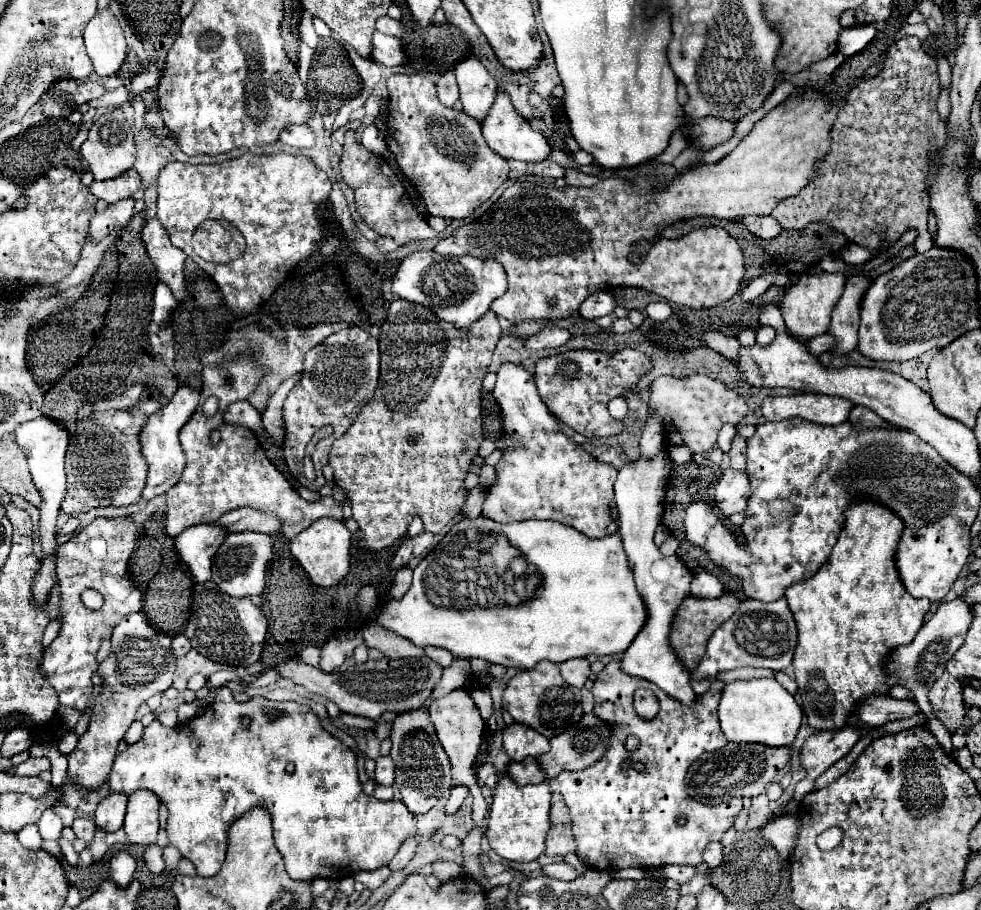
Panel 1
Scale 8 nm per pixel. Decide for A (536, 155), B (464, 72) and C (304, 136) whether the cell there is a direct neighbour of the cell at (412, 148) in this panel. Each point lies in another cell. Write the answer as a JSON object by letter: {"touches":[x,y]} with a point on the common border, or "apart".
{"A":{"touches":[489,145]},"B":{"touches":[470,116]},"C":"apart"}

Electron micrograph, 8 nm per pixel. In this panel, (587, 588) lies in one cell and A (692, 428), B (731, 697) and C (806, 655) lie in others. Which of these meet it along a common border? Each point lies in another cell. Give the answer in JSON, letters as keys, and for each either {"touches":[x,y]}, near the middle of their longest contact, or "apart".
{"A":"apart","B":"apart","C":"apart"}

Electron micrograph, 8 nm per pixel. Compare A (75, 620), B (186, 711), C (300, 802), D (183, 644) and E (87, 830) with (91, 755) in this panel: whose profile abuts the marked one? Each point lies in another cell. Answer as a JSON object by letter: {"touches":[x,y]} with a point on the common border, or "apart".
{"A":{"touches":[120,620]},"B":"apart","C":{"touches":[111,767]},"D":{"touches":[172,648]},"E":"apart"}

